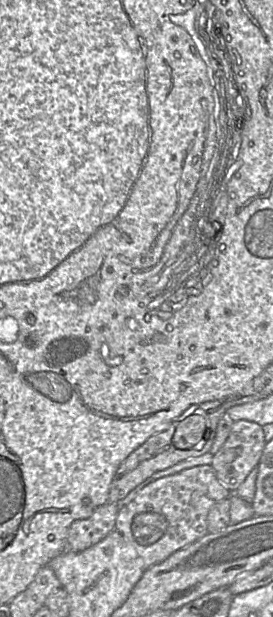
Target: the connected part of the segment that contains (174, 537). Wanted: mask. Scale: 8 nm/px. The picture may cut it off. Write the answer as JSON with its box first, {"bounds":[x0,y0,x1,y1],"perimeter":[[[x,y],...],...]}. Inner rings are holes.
{"bounds":[115,465,231,567],"perimeter":[[[199,465],[158,479],[144,487],[117,514],[115,530],[136,549],[146,567],[158,564],[174,552],[192,544],[208,533],[207,517],[213,505],[228,498],[231,492],[218,480],[211,465]]]}

